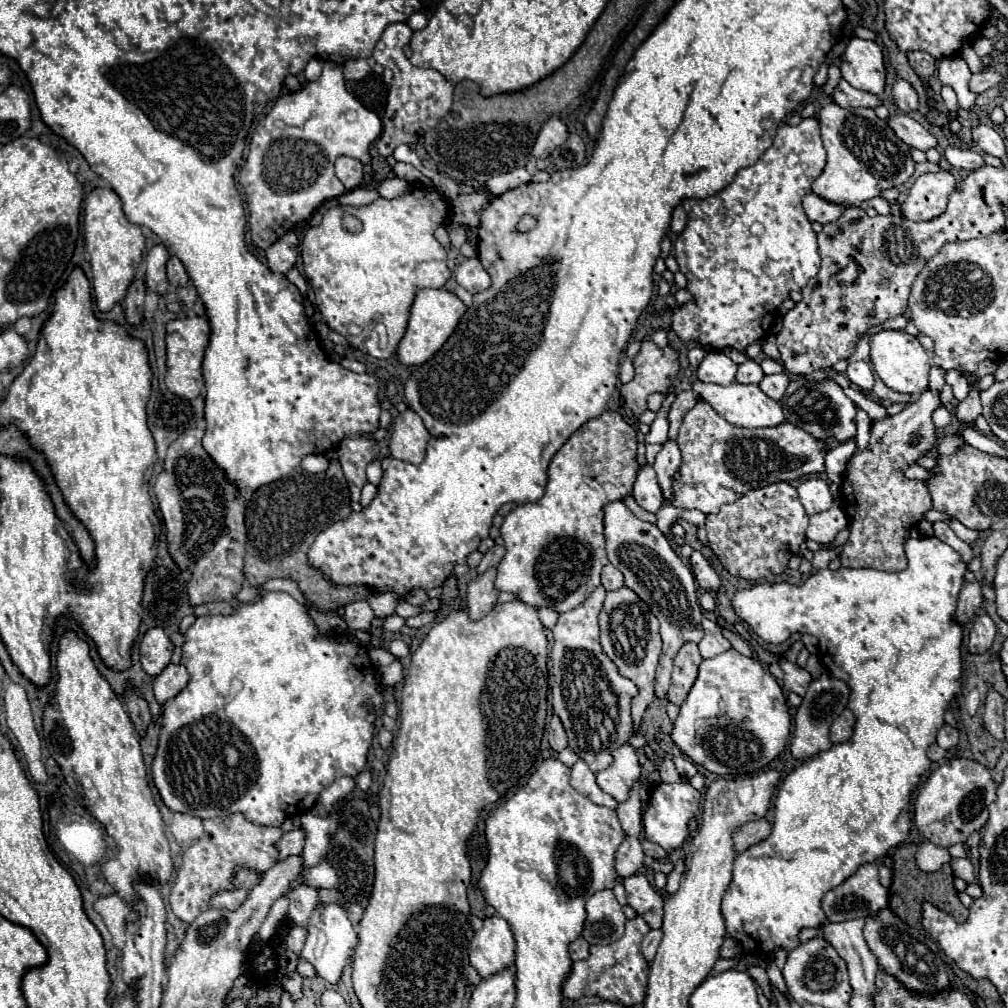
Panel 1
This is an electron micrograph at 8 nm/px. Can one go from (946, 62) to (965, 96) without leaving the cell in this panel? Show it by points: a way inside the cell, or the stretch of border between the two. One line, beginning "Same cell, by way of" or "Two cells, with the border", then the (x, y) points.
Same cell, by way of (946, 68)

